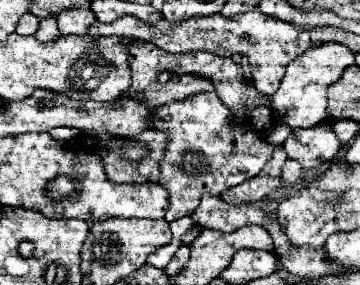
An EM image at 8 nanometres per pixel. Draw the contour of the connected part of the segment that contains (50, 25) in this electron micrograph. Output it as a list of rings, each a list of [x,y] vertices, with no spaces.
[[[50,16],[46,20],[40,20],[40,28],[38,32],[34,34],[38,40],[42,42],[50,42],[50,40],[56,40],[60,36],[58,32],[58,26],[56,26],[56,16]]]

